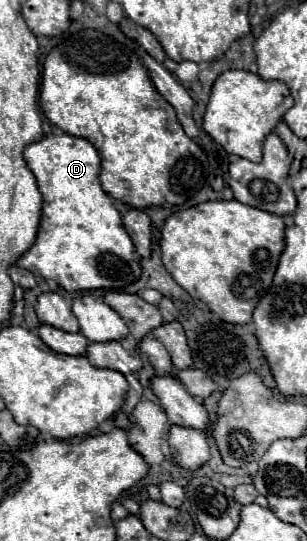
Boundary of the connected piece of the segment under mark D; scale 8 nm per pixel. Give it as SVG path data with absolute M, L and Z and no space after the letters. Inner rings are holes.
M47 134L43 140L33 142L25 148L25 162L37 178L45 204L43 204L43 216L41 216L37 240L17 264L45 280L47 278L55 280L61 288L69 292L99 290L99 288L121 290L137 282L141 276L139 256L135 252L135 246L131 246L131 238L127 230L123 228L121 214L113 206L111 196L105 194L101 188L101 182L99 182L101 158L99 158L99 152L93 148L93 144L87 142L85 138L77 138L69 134L61 134L61 136Z

